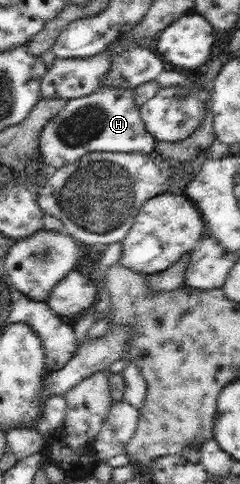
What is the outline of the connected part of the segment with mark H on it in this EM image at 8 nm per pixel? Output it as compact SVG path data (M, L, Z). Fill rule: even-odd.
M111 87L97 88L89 95L67 100L67 104L53 117L39 135L39 150L45 163L53 169L60 169L74 163L91 152L154 152L156 140L147 132L142 121L140 109L137 108L135 92L130 88Z

